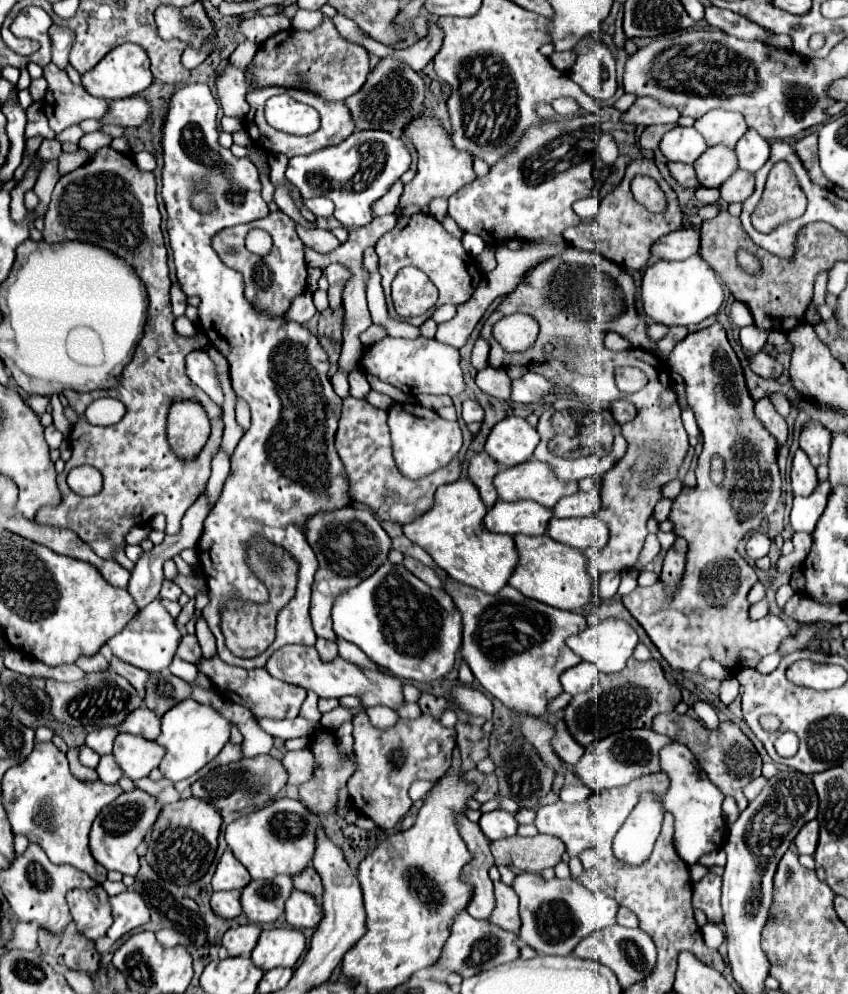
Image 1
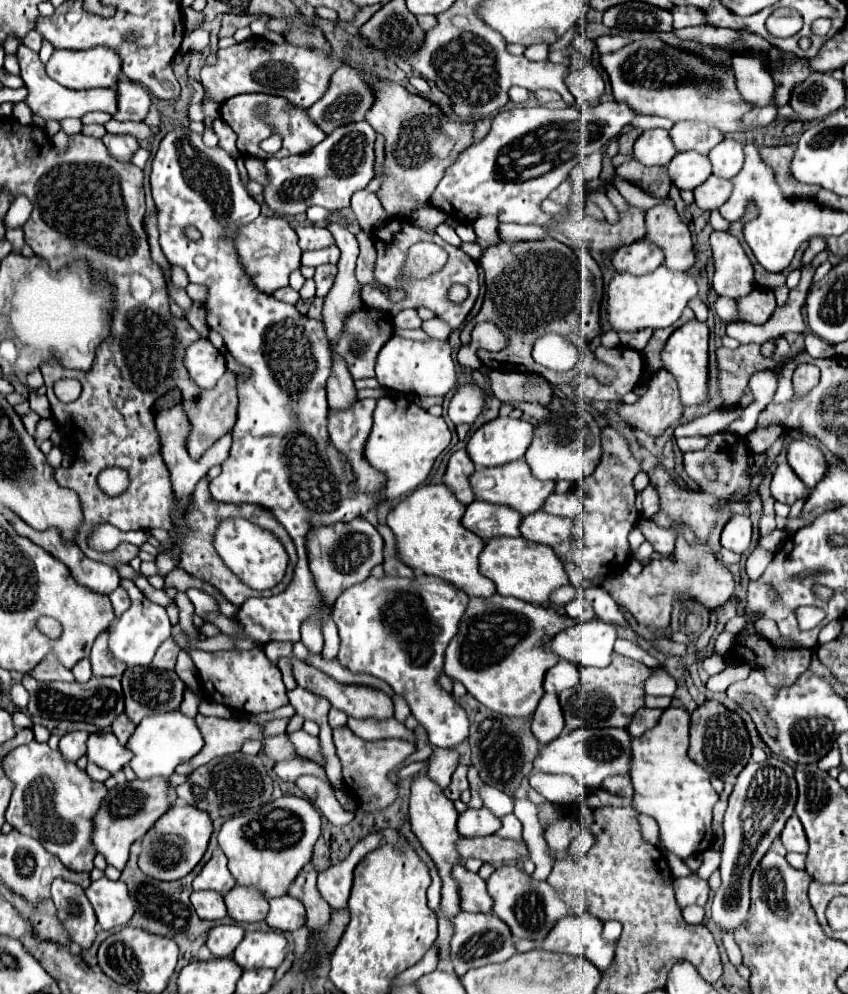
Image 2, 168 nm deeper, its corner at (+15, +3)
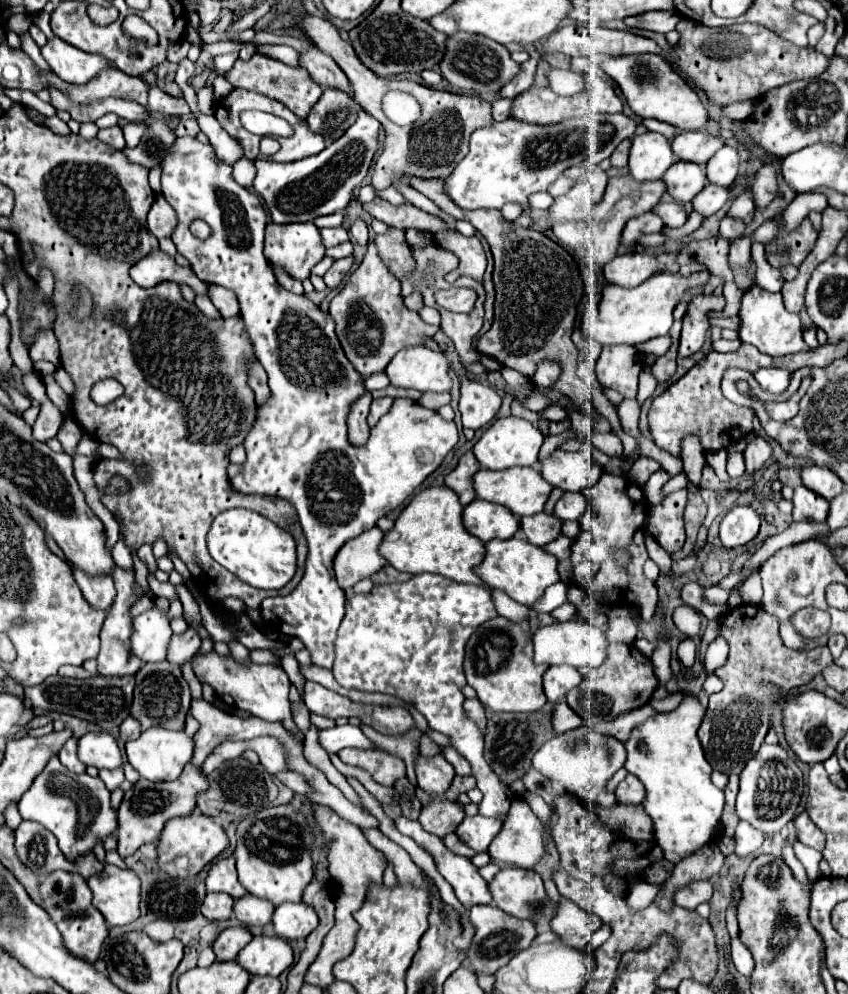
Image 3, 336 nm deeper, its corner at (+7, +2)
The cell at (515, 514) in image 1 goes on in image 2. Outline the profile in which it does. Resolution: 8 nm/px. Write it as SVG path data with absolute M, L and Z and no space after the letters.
M475 499L461 521L465 529L479 535L483 541L489 541L493 537L519 537L521 519L523 517L511 507Z

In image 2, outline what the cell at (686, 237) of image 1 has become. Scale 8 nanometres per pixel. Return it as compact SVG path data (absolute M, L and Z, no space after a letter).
M639 239L635 243L623 245L613 253L611 259L615 271L631 273L631 275L645 275L649 271L655 271L663 263L663 253L657 245Z

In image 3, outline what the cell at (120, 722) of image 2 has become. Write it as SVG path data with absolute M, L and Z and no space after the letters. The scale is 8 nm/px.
M125 718L123 724L121 724L121 740L123 742L129 742L129 740L137 740L141 734L141 726L135 718Z

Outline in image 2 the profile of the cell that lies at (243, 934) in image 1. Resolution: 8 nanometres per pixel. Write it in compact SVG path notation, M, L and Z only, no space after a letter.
M217 925L211 929L207 947L211 949L213 957L229 957L233 949L241 943L245 931L239 925Z

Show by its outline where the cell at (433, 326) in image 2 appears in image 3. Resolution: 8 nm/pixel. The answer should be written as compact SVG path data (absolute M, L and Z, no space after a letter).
M369 242L363 262L349 276L343 290L331 300L329 314L337 324L337 338L345 350L347 360L361 374L361 378L369 378L371 374L383 372L389 360L401 348L421 344L425 336L433 338L439 330L439 327L425 324L417 312L407 310L399 292L399 280L381 260L375 244Z

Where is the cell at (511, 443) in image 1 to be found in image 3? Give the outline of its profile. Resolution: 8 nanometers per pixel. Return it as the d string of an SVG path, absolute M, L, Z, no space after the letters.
M509 416L509 418L497 418L483 432L479 442L473 446L473 454L477 456L483 468L493 468L493 470L505 470L511 466L535 466L541 444L543 444L543 434L531 422Z

